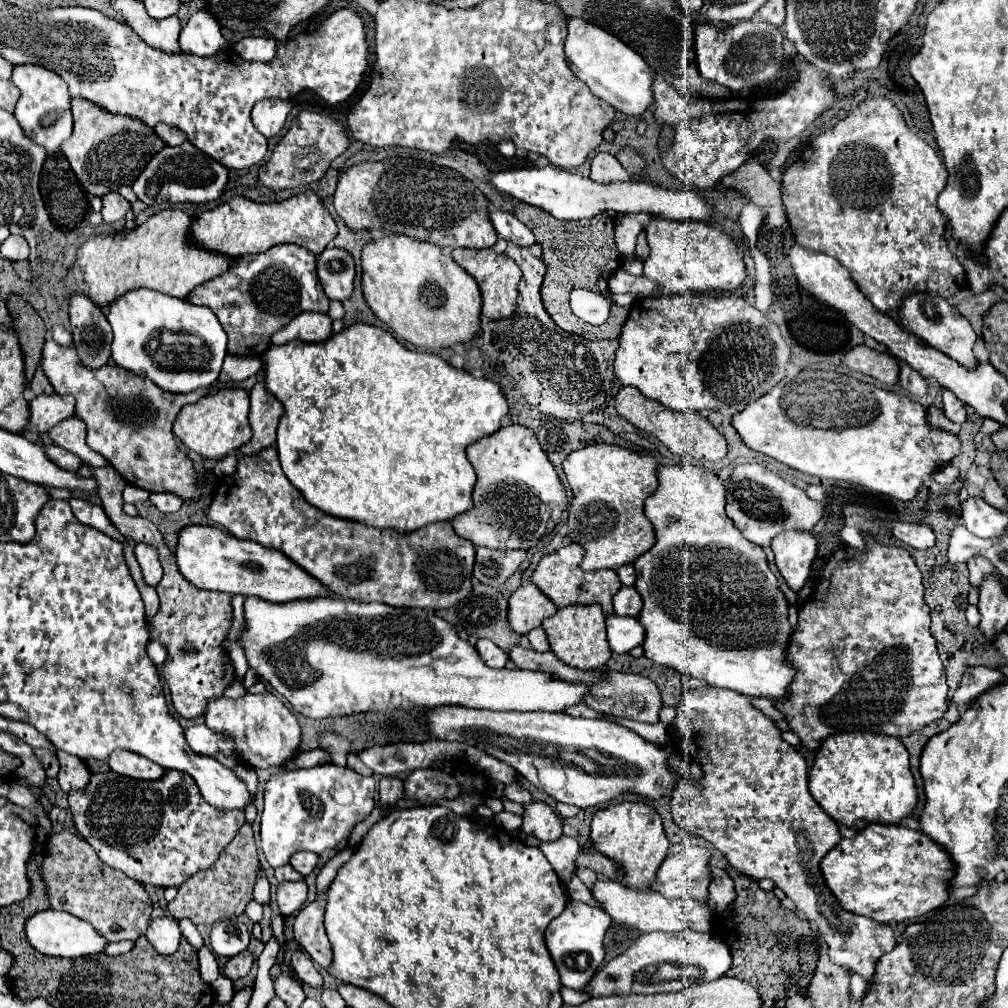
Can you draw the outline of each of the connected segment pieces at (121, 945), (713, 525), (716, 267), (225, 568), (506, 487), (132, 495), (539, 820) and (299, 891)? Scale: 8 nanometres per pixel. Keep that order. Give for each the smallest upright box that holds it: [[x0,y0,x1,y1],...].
[[105,940,133,956],[633,464,793,698],[645,218,747,294],[177,526,333,602],[451,424,567,550],[123,484,149,502],[521,802,563,842],[277,880,307,916]]

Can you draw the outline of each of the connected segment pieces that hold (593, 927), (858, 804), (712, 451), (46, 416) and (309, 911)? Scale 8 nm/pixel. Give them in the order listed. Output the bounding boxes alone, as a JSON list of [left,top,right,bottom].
[[545,900,611,990],[809,732,917,830],[615,386,727,462],[31,394,75,432],[293,892,333,968]]

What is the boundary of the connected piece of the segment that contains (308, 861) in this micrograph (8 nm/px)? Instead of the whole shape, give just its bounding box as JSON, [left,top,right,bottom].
[289,852,319,876]

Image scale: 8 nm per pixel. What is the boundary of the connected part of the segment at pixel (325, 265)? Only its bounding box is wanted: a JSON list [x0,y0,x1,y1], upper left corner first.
[317,248,353,300]

